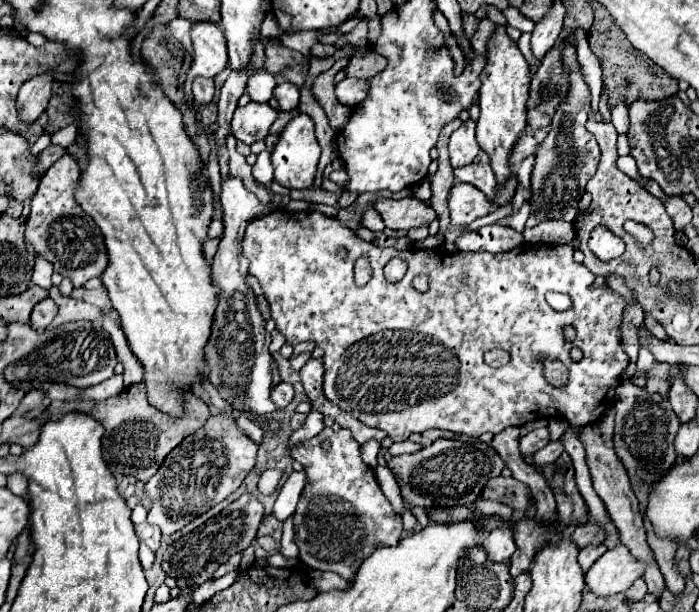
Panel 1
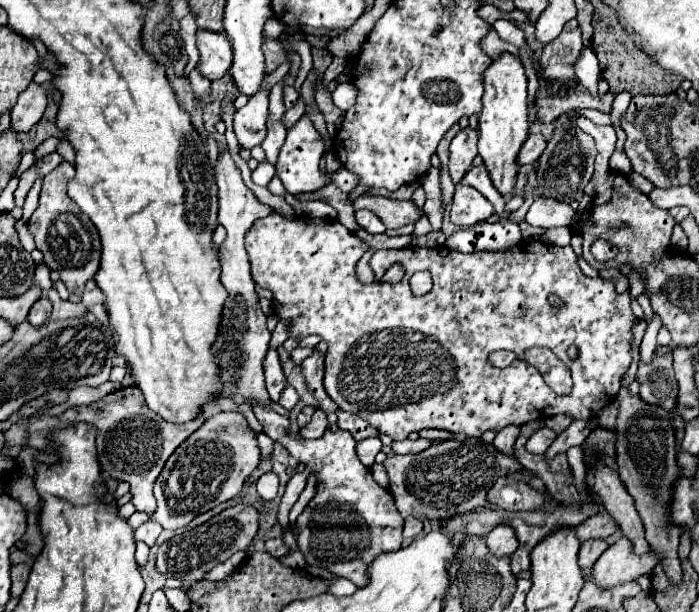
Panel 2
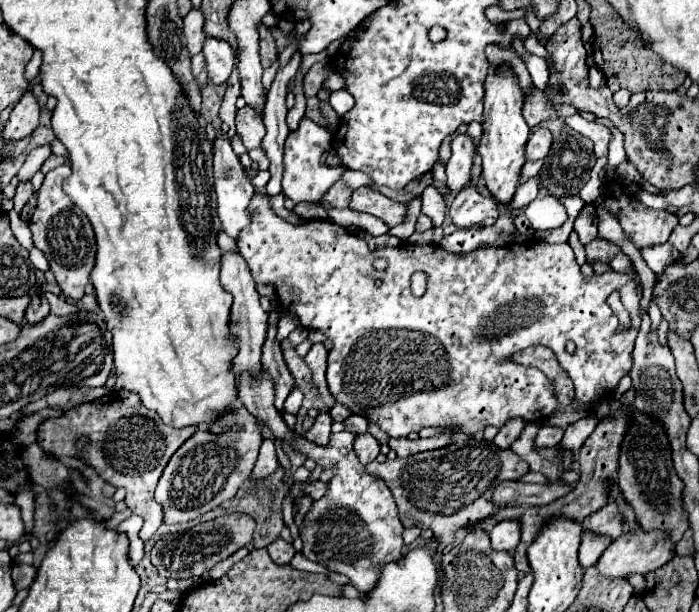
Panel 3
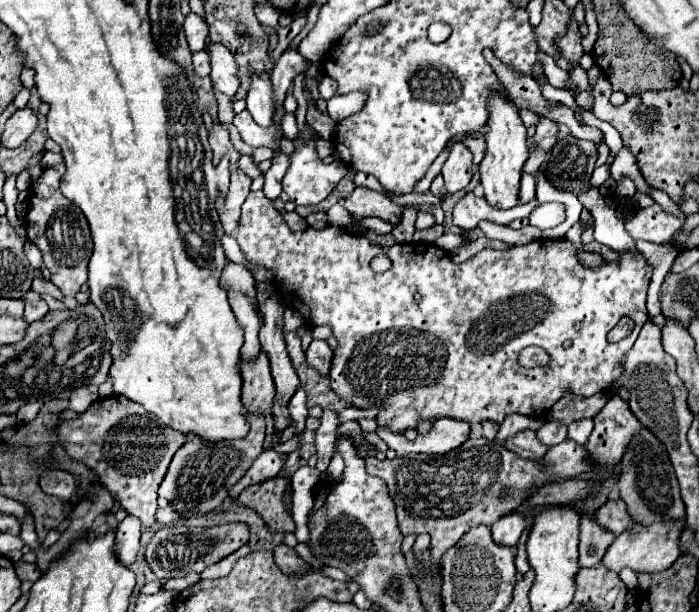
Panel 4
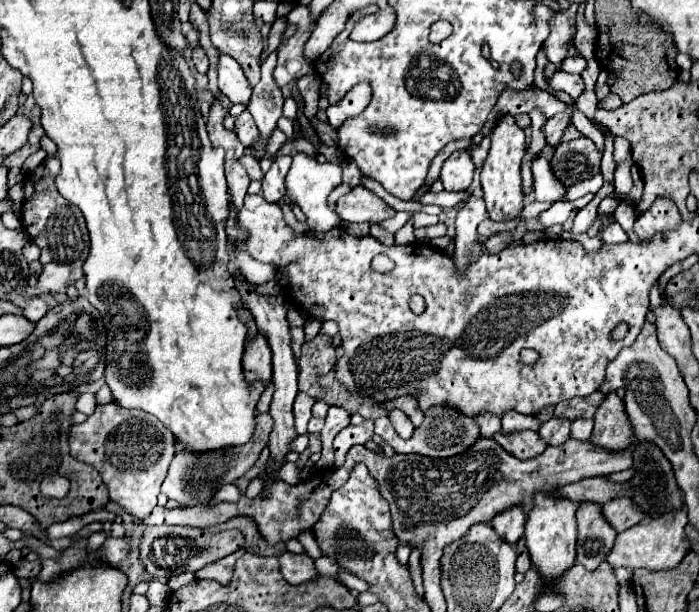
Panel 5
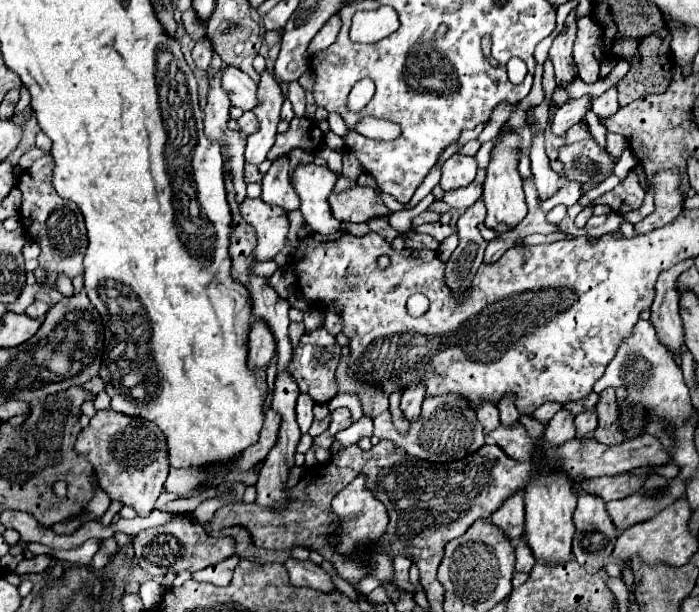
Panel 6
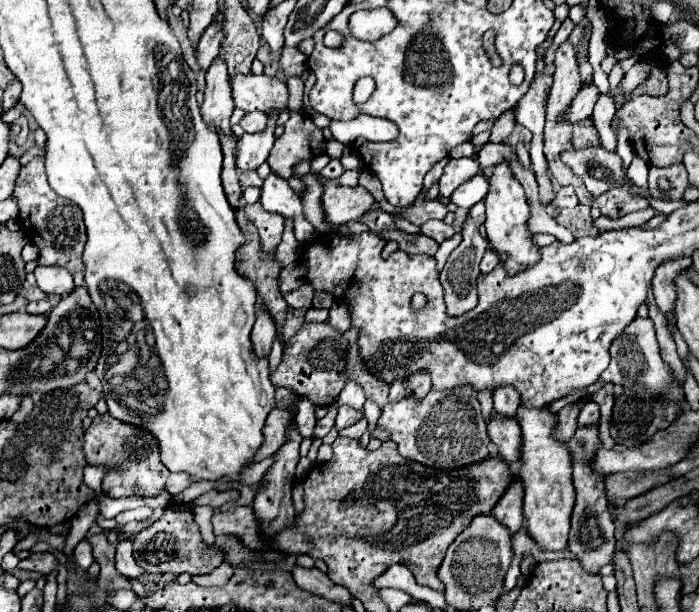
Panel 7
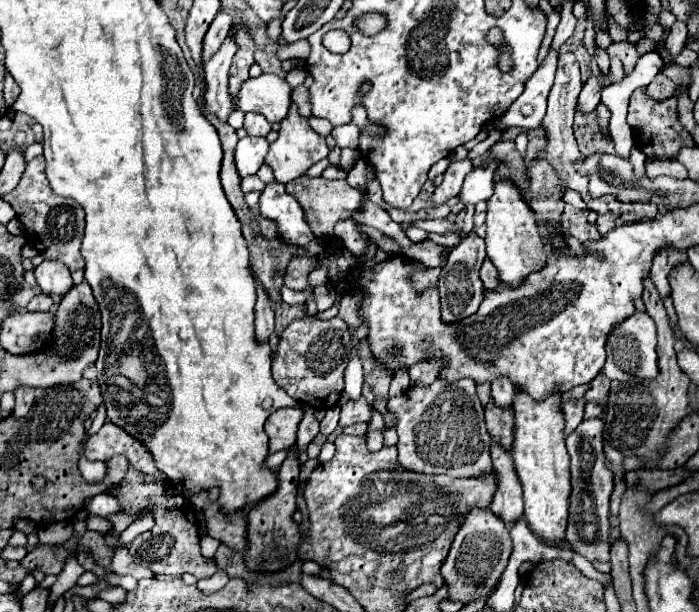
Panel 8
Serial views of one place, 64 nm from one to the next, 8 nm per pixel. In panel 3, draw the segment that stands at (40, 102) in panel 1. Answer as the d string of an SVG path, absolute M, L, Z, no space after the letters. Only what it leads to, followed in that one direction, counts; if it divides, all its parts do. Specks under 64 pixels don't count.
M28 90L20 102L12 108L8 126L2 130L2 138L8 142L16 142L28 134L32 134L38 126L40 118L40 102L32 90Z

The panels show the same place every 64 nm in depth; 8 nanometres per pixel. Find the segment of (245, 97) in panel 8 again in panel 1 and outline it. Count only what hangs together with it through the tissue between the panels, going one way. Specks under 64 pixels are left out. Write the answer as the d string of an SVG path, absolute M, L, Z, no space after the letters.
M194 22L192 30L192 68L188 70L184 82L184 98L192 102L192 80L196 76L214 78L228 64L228 54L224 48L224 32L214 22Z

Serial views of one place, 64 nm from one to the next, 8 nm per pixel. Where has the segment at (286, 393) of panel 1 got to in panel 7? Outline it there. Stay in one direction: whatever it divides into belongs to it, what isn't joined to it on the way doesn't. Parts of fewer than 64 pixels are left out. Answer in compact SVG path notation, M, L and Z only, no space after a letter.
M300 398L298 400L296 424L298 424L302 436L312 436L314 424L316 424L316 416L314 416L314 404L308 398Z

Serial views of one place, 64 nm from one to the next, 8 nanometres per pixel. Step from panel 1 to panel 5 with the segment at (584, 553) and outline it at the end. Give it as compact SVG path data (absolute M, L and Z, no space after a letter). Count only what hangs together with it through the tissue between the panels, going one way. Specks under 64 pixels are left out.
M582 504L576 512L578 520L578 556L576 562L586 570L594 570L610 552L616 532L604 520L598 504Z

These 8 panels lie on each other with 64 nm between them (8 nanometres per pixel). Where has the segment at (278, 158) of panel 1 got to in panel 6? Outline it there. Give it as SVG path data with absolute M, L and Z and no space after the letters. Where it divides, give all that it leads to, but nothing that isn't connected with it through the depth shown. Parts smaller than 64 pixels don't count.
M298 164L292 172L290 184L300 198L300 212L306 224L318 234L338 232L342 222L332 216L328 196L340 174L332 172L328 166Z

